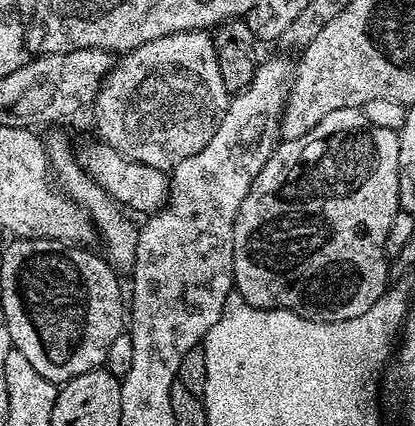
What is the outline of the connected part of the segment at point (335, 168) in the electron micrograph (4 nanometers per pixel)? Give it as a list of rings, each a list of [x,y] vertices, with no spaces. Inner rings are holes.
[[[340,109],[331,111],[307,135],[299,135],[299,139],[282,140],[273,154],[263,163],[263,171],[255,175],[255,183],[251,183],[251,191],[247,191],[247,199],[237,212],[237,222],[233,232],[233,284],[236,296],[260,309],[286,309],[295,315],[303,315],[312,321],[342,321],[355,319],[355,315],[363,315],[379,295],[383,295],[390,284],[390,258],[385,251],[385,244],[393,226],[395,215],[399,211],[399,139],[396,129],[375,127],[371,119],[361,109]],[[317,177],[325,177],[321,185],[317,185]],[[289,181],[297,181],[297,189],[289,189]],[[291,209],[311,209],[328,214],[329,227],[333,241],[329,247],[311,247],[313,253],[305,253],[309,259],[303,263],[295,275],[295,283],[291,279],[277,279],[273,273],[265,273],[265,269],[257,267],[249,257],[245,257],[243,247],[249,237],[249,231],[259,225],[267,217],[275,217],[283,211]]]

